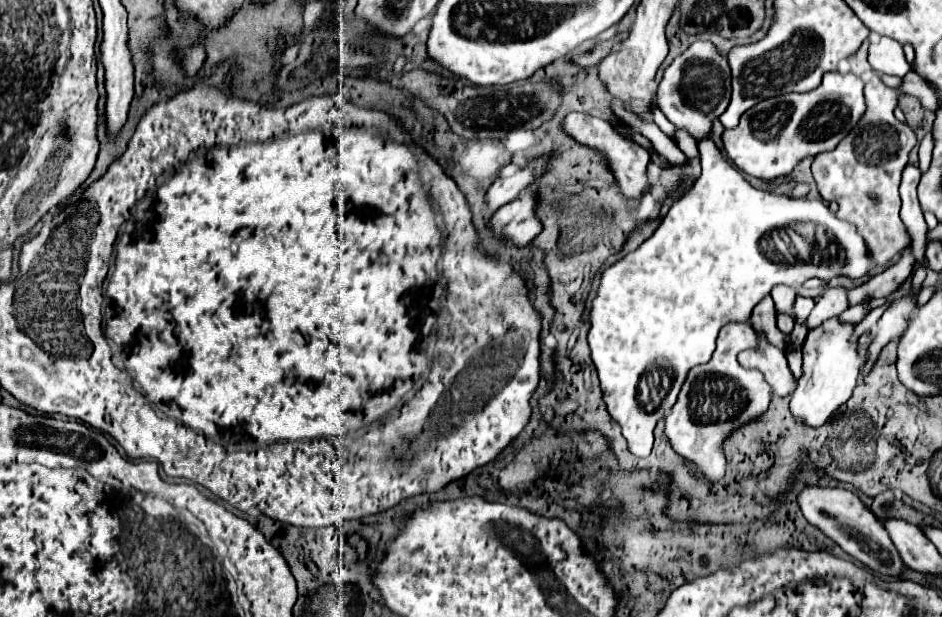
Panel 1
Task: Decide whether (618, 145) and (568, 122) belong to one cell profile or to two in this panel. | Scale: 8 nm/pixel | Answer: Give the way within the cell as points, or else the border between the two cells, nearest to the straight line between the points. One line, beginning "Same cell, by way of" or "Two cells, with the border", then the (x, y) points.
Same cell, by way of (593, 140)

